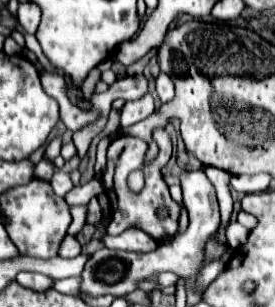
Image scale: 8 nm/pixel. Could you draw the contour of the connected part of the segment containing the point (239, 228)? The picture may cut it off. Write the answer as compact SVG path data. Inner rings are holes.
M233 221L229 227L227 227L227 243L231 249L237 249L241 243L245 243L249 235L249 229L245 229L243 225L239 225L237 221Z

